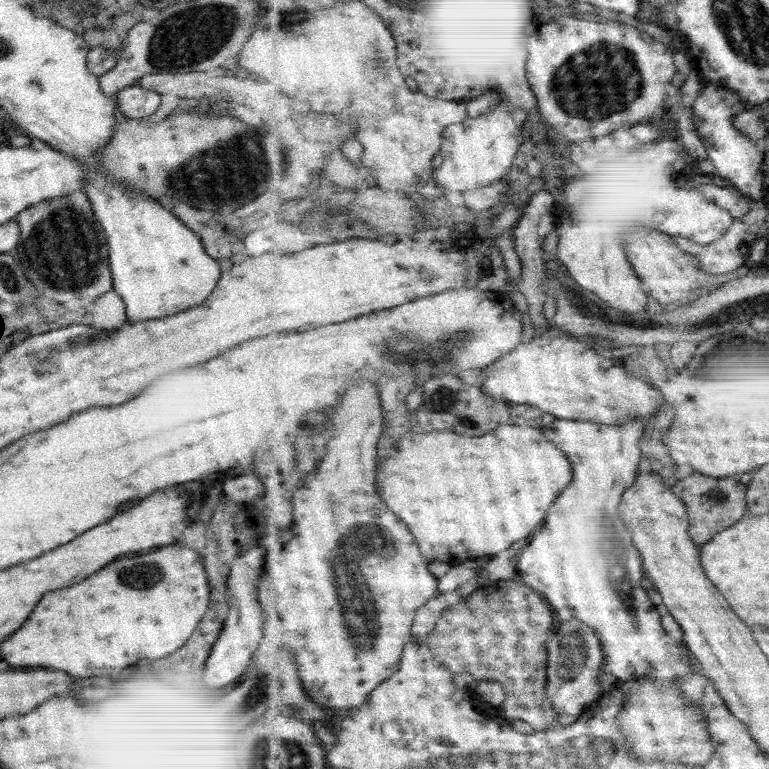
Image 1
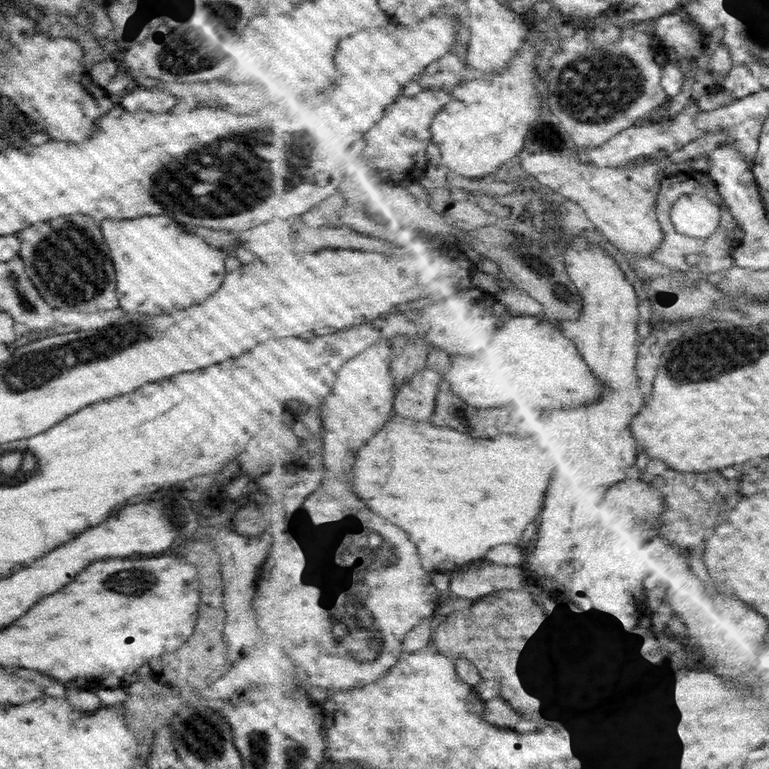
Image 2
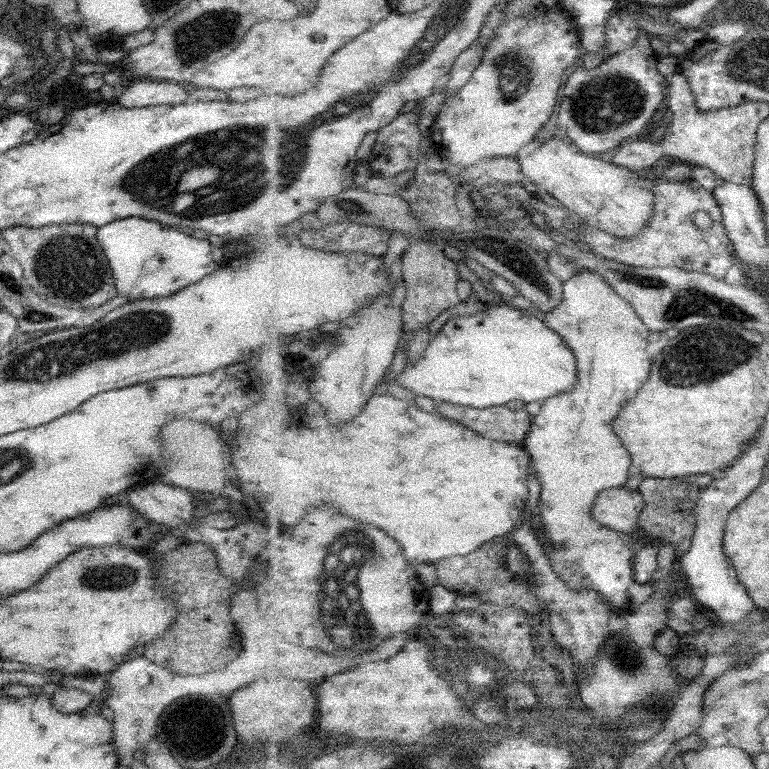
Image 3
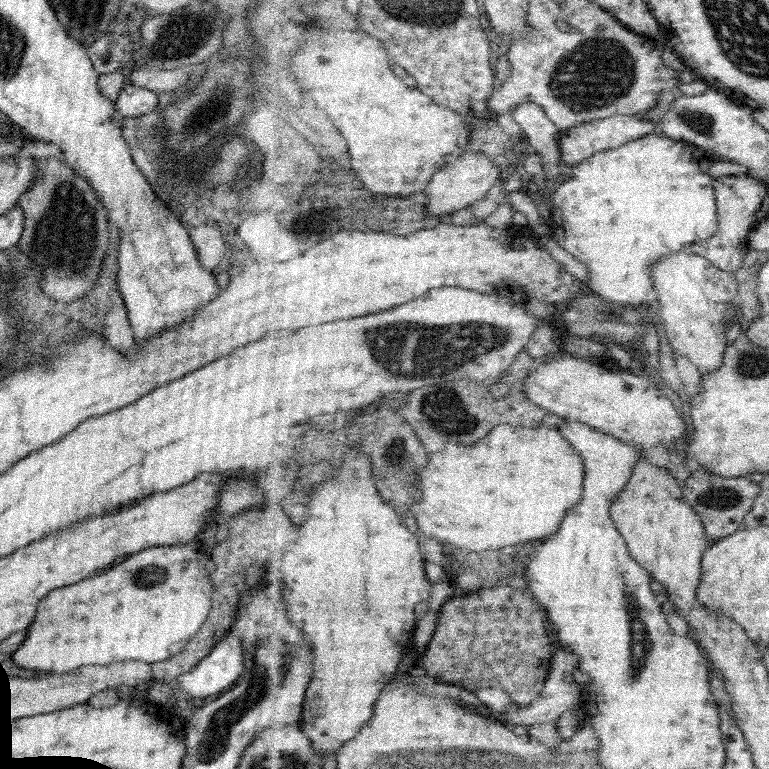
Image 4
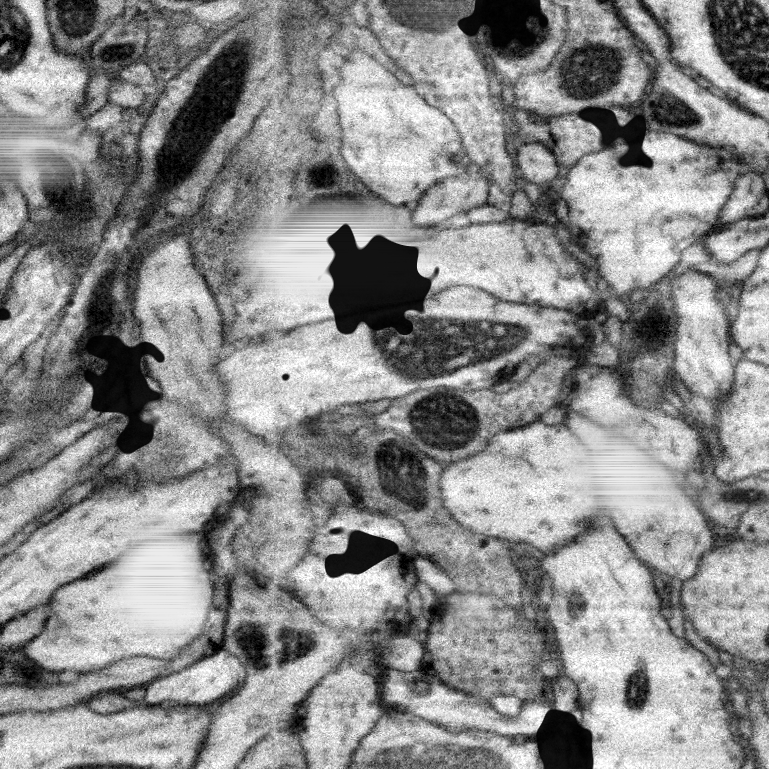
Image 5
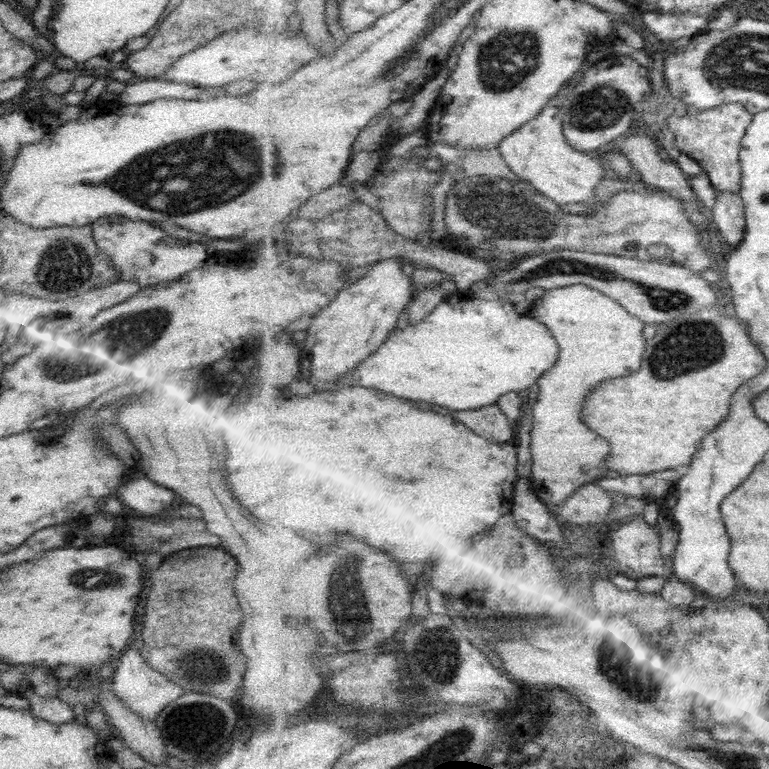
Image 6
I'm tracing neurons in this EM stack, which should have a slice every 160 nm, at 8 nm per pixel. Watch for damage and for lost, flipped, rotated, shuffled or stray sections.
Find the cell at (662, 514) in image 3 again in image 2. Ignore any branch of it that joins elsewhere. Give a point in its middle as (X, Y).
(695, 503)

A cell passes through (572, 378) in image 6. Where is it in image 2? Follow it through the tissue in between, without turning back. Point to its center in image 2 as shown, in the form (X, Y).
(582, 555)

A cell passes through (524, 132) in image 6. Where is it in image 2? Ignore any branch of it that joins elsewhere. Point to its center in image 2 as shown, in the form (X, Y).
(621, 202)

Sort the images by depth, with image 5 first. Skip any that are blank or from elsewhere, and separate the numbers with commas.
5, 4, 1, 2, 3, 6

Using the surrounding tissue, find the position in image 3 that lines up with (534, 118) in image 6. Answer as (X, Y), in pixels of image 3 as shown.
(540, 121)

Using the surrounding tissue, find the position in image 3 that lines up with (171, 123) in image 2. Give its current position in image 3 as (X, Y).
(167, 118)

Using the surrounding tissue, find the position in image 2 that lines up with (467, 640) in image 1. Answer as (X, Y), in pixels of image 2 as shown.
(471, 645)

